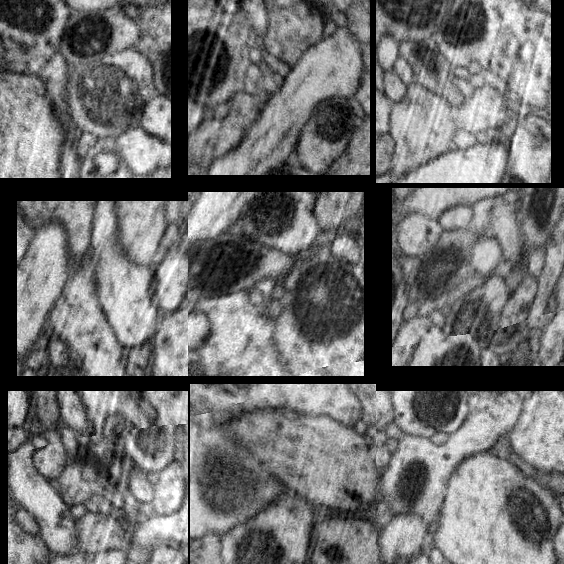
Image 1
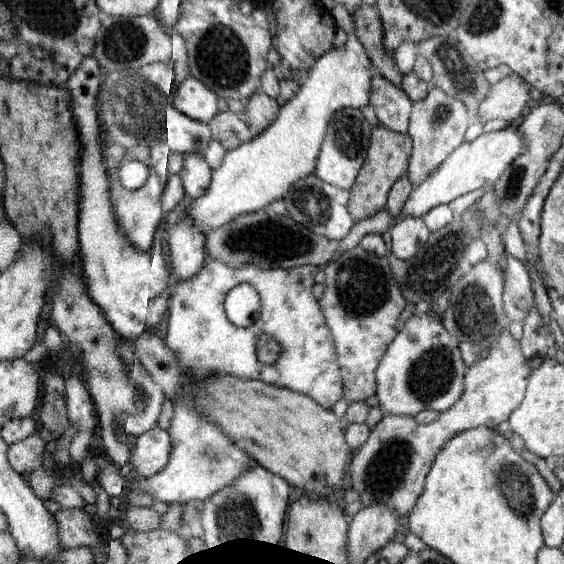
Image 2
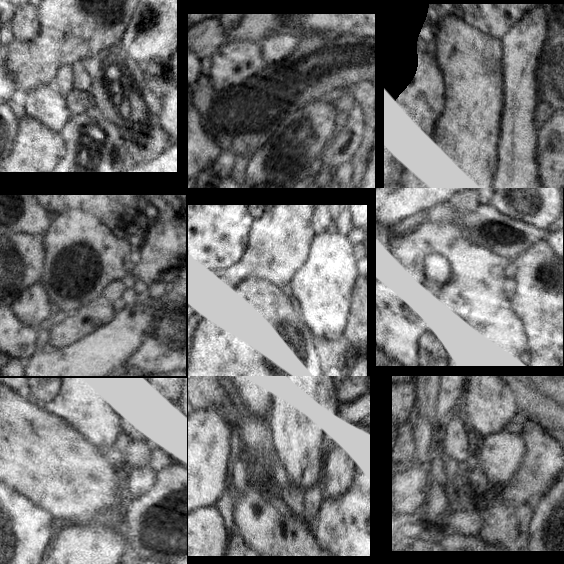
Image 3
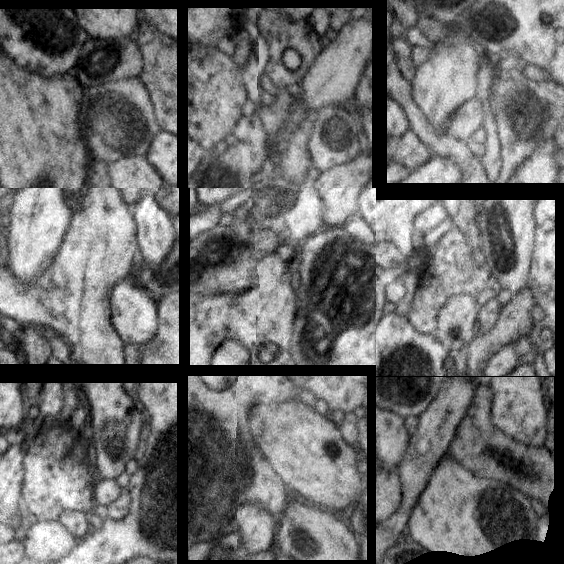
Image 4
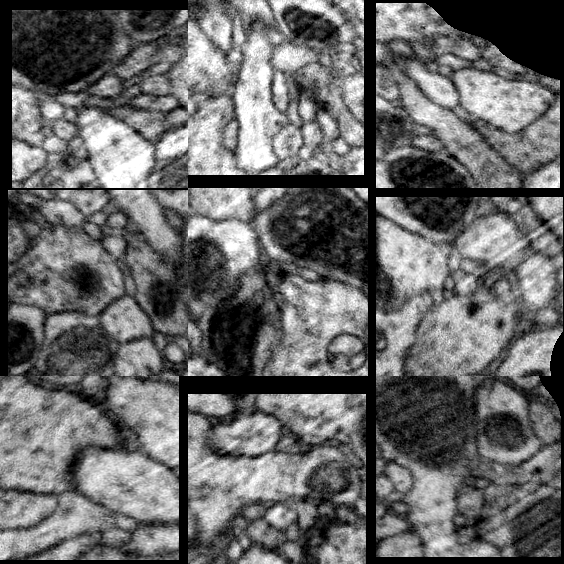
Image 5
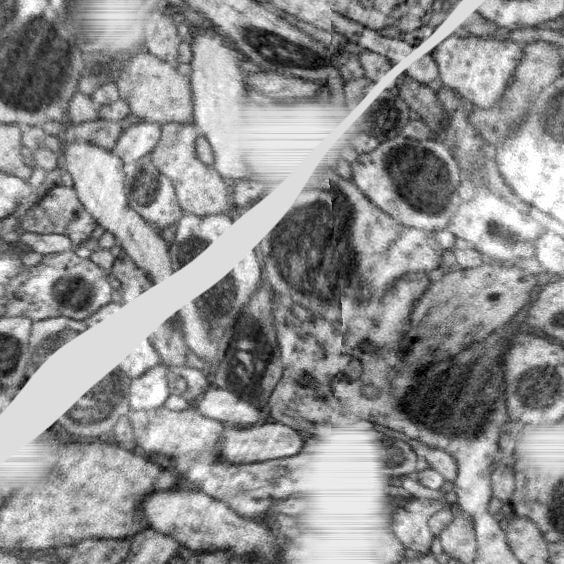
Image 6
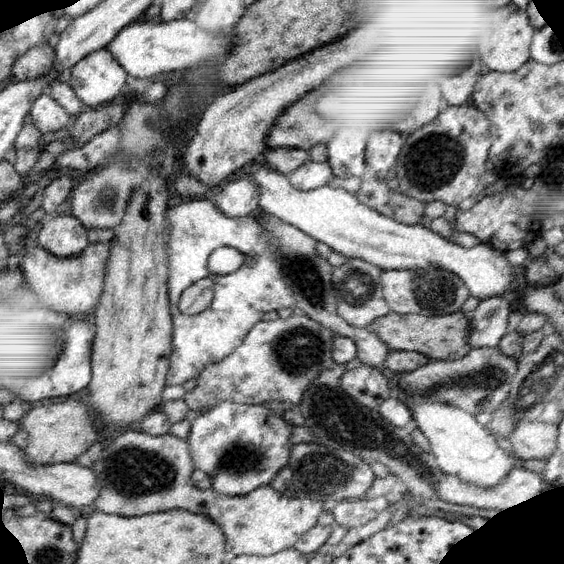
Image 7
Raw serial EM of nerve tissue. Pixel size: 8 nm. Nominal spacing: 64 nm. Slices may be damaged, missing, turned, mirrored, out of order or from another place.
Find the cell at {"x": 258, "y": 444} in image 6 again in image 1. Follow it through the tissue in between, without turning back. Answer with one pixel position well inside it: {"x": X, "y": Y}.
{"x": 124, "y": 290}

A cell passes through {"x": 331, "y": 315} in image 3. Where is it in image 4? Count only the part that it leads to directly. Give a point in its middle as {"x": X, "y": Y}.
{"x": 518, "y": 408}

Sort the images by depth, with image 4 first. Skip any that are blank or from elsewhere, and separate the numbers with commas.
4, 5, 6, 1, 2, 7, 3

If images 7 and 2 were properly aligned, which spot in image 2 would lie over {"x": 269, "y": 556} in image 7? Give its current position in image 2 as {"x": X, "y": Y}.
{"x": 531, "y": 393}

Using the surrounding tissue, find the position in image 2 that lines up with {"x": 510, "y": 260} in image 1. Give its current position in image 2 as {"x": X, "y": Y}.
{"x": 488, "y": 249}

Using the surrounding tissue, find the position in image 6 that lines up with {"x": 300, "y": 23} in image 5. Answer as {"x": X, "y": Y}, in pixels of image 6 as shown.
{"x": 280, "y": 56}

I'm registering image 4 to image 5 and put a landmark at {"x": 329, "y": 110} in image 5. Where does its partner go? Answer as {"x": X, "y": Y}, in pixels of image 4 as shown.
{"x": 436, "y": 285}

